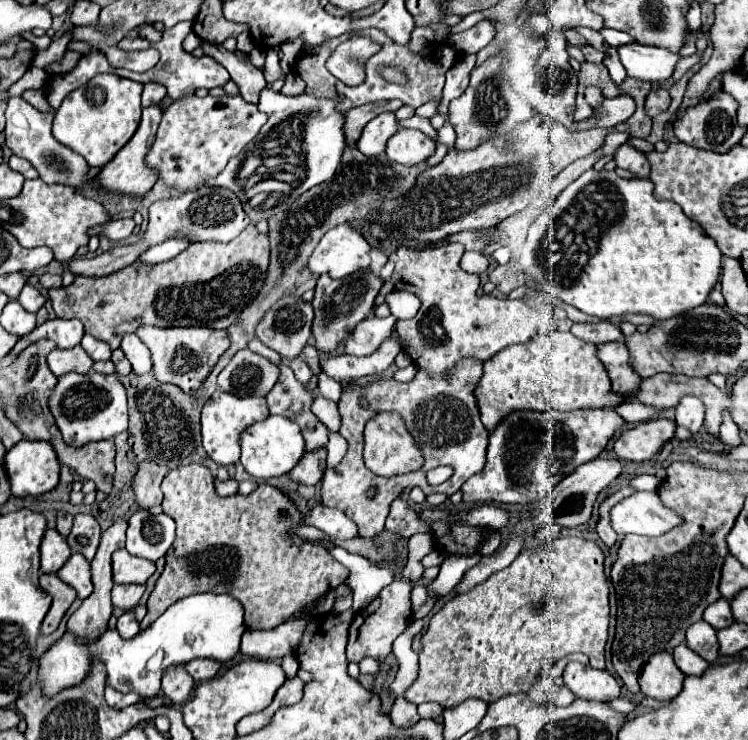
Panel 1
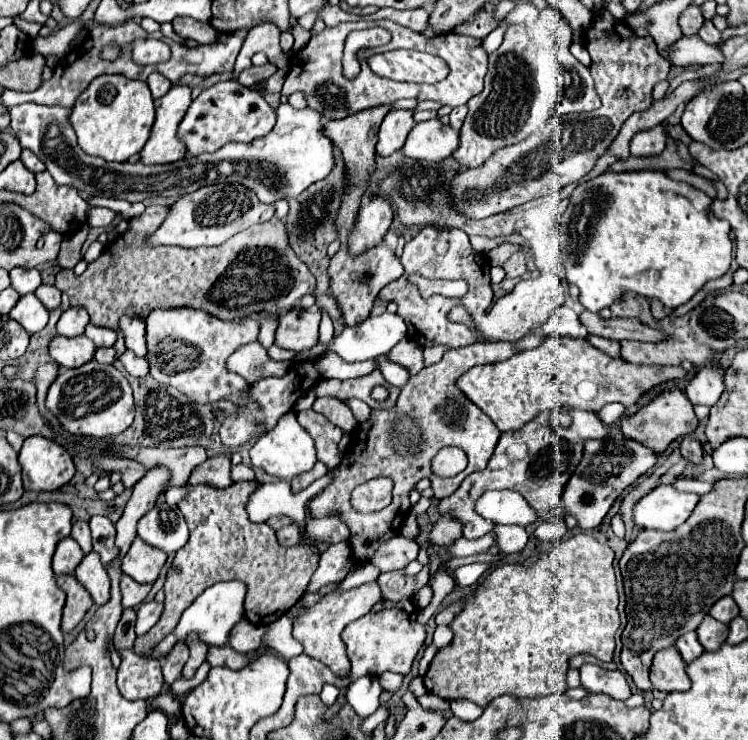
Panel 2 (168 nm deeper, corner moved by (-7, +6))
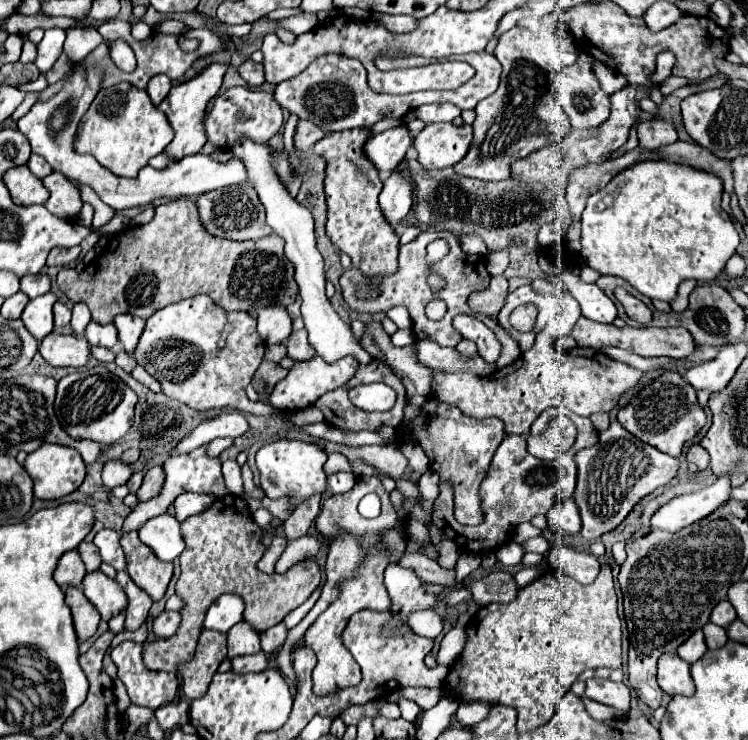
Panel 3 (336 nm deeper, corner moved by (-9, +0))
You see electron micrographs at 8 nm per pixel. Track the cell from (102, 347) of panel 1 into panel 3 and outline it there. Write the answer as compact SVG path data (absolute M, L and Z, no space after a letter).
M90 322L86 328L86 338L90 346L104 346L104 348L114 348L118 344L118 332L112 324L96 324Z

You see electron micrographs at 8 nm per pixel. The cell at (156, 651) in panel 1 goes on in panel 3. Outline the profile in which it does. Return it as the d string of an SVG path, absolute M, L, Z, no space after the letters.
M222 594L210 604L204 618L204 628L216 632L228 632L228 628L232 628L236 622L242 620L242 612L244 612L244 602L240 596Z

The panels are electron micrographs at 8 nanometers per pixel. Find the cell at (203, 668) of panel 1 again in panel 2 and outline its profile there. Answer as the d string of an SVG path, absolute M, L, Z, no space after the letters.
M210 646L208 662L210 662L210 666L226 666L226 668L238 670L238 668L246 666L250 662L250 658L246 654L236 652L230 646Z

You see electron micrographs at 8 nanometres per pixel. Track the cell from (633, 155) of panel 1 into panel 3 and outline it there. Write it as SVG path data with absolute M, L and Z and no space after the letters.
M652 118L652 120L642 120L638 124L638 140L640 148L656 150L674 144L678 140L678 134L670 122L662 118Z

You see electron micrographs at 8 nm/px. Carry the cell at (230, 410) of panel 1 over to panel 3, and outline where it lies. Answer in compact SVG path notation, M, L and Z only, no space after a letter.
M314 356L314 358L306 360L306 362L296 364L288 372L288 376L274 386L274 390L272 390L272 394L270 394L268 400L270 400L270 404L274 408L280 408L282 412L304 410L304 408L312 406L324 392L332 392L336 388L344 388L348 384L348 380L354 378L356 370L358 370L358 360L354 356L344 356L344 358L340 358L340 360L332 362L332 364L326 362L320 356Z

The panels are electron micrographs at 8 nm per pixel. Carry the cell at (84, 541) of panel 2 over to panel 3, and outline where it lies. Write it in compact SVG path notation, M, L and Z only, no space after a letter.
M82 542L82 544L78 546L78 552L80 552L82 562L86 564L86 570L88 570L88 572L100 568L100 564L102 564L102 560L100 560L100 550L98 550L92 542Z

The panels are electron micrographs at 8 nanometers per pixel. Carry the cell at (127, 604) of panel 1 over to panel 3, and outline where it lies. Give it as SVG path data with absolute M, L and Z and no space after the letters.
M118 572L116 582L124 588L124 592L128 596L128 610L126 610L124 630L136 630L148 618L152 598L142 588L138 588L126 572Z

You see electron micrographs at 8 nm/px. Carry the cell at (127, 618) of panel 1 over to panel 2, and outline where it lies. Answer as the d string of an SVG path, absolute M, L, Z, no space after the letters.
M148 602L138 608L138 620L136 620L136 634L146 634L162 616L162 604L160 602Z

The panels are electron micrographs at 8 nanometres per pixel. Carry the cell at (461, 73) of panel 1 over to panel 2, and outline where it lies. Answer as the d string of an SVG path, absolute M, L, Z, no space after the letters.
M461 105L458 107L454 107L454 110L449 114L449 125L454 129L461 128L463 121L466 117L468 108L466 105Z

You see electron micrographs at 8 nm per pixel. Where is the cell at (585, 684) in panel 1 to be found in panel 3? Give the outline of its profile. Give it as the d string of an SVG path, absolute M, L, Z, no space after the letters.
M590 678L586 680L586 692L588 698L612 706L616 710L628 712L630 710L630 690L624 682L612 682L602 678Z

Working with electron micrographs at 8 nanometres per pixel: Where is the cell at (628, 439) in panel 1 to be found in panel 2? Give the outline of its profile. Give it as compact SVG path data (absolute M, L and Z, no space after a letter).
M678 386L664 390L654 400L650 400L646 406L642 406L636 414L632 414L620 422L620 428L626 436L638 440L640 444L652 448L658 454L662 454L670 446L670 442L674 442L678 436L692 434L696 430L696 426L698 426L698 418L694 414L692 402L686 398L686 394Z

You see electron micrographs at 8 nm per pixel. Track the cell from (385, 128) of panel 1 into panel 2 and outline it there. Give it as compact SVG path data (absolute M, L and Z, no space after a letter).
M394 110L384 116L384 122L378 132L378 144L376 154L378 156L390 156L398 152L404 146L406 136L414 128L412 110Z

